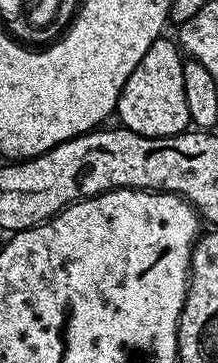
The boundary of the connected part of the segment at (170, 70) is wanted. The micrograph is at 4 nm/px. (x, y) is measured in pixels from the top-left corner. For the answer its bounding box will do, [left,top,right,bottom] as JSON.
[116,36,190,137]

